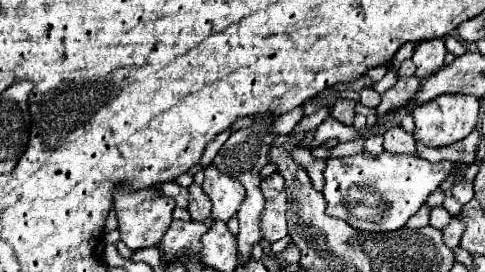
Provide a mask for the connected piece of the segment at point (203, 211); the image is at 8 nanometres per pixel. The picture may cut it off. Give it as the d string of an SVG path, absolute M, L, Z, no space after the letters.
M198 184L188 186L188 192L190 192L188 212L190 212L192 220L202 220L202 222L206 222L206 224L210 226L214 220L210 218L210 208L212 208L212 204L210 204L208 196L204 196L204 190L202 190Z

